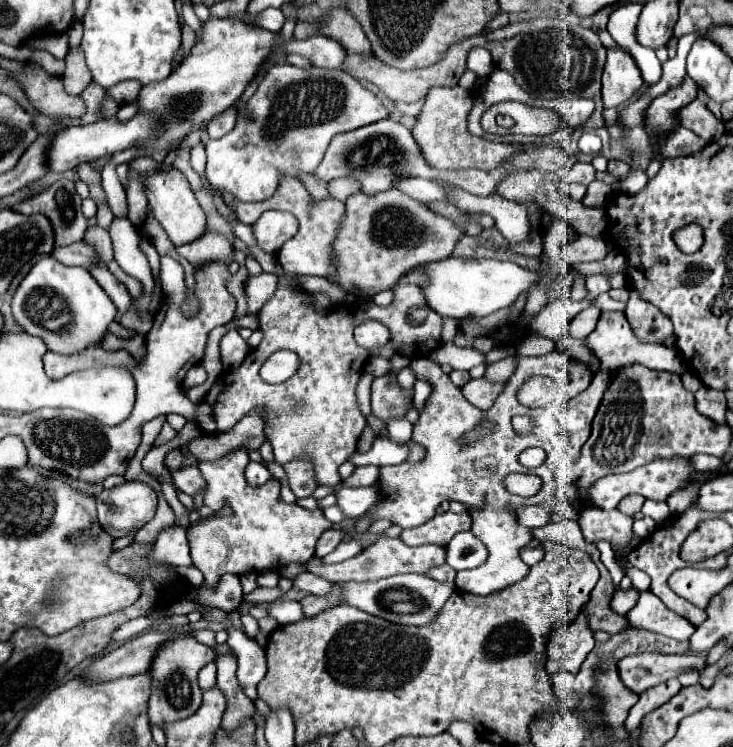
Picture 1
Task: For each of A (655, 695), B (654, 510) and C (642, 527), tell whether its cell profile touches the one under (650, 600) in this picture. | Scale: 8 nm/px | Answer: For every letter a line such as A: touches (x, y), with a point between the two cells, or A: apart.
A: apart
B: apart
C: apart

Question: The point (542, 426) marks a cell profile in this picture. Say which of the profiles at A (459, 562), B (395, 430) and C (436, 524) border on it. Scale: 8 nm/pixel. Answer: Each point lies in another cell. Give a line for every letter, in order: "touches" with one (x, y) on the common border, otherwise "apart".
A: touches (484, 546)
B: touches (412, 431)
C: touches (421, 524)

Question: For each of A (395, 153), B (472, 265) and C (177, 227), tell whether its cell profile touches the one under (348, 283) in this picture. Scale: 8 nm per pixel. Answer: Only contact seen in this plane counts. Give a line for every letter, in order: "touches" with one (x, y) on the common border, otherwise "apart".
A: touches (378, 191)
B: touches (435, 261)
C: apart

